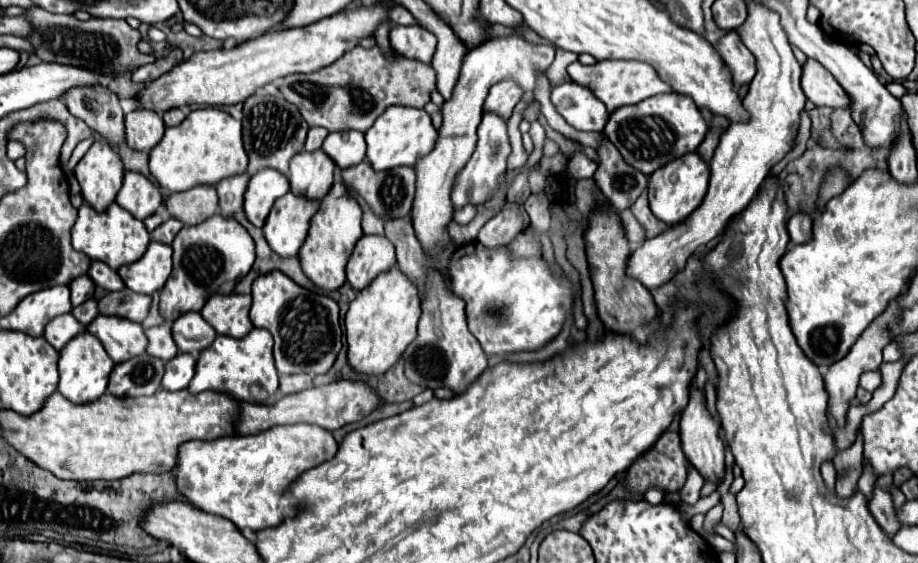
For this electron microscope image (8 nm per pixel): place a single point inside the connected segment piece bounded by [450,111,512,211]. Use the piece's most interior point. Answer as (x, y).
(478, 180)

